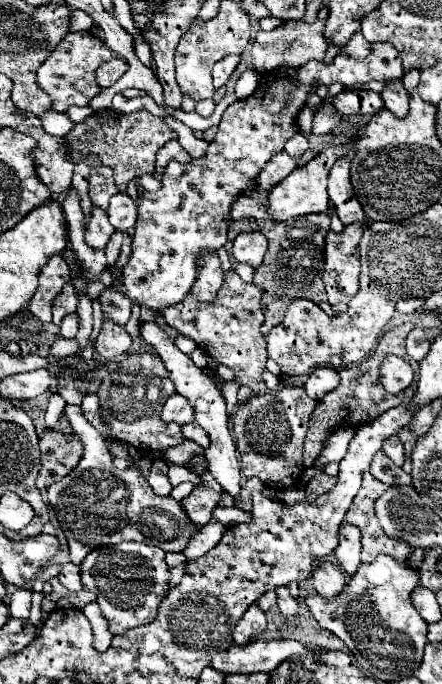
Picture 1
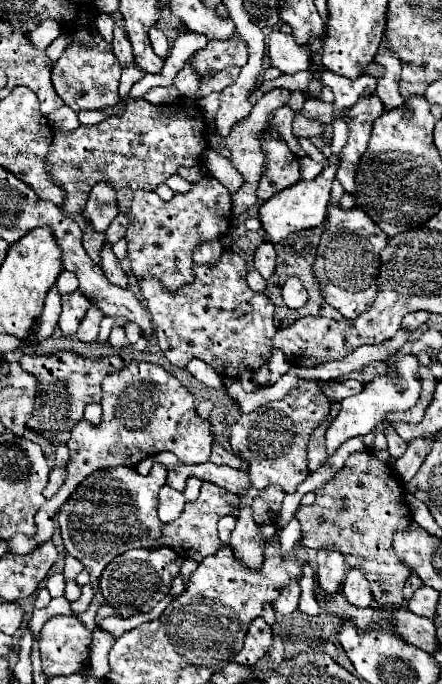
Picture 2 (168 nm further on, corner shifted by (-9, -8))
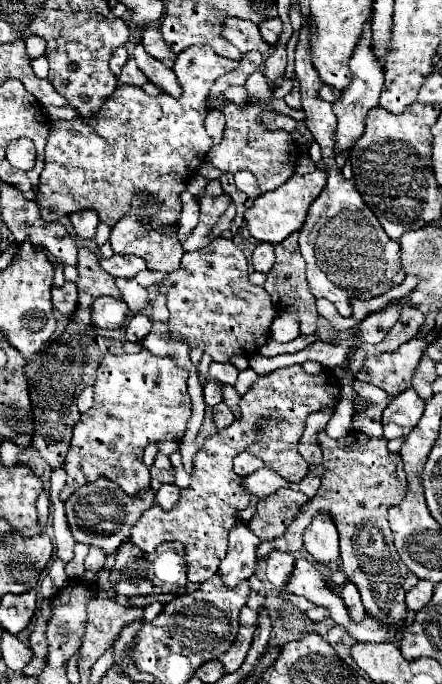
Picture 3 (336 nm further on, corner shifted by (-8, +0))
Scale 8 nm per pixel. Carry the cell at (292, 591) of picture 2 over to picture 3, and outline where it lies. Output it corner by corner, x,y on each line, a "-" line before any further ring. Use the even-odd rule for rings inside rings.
272,550
266,558
266,578
270,584
274,584
280,590
284,590
292,574
292,568
294,568
294,556
288,552

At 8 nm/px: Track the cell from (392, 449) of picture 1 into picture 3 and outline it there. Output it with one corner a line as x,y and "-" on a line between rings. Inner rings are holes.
408,388
394,396
382,414
384,436
388,440
408,436
408,432
418,424
424,412
424,400
416,394
414,388

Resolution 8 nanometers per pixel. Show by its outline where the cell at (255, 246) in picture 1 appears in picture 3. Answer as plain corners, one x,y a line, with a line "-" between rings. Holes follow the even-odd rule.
266,242
258,244
256,250
252,252
250,260
252,260
252,268
256,272
264,272
264,274
270,272
272,266
274,266
274,246
266,244

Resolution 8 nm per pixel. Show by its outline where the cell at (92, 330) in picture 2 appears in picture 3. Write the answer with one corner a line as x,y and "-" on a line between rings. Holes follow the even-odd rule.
100,296
92,306
92,324
96,328
122,328
128,314
124,300

